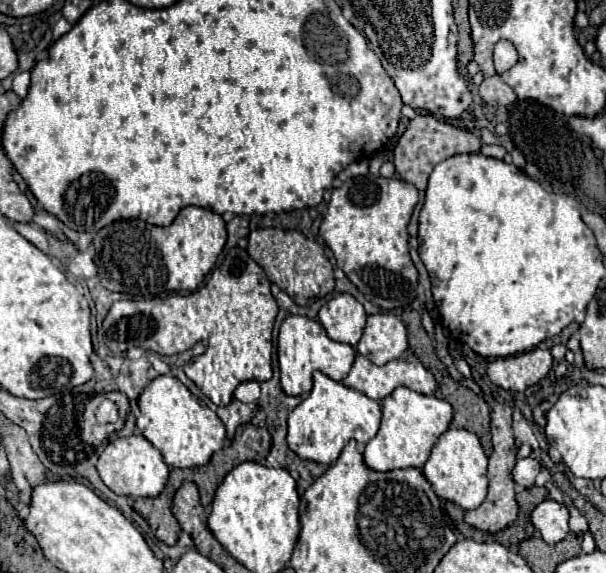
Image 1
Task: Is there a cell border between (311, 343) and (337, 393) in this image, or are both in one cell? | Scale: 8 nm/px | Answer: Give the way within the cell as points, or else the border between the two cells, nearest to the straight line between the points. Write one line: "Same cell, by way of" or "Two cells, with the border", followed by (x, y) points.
Two cells, with the border (302, 398), (307, 397), (313, 388), (313, 373), (315, 371), (322, 371), (332, 380), (342, 381)

